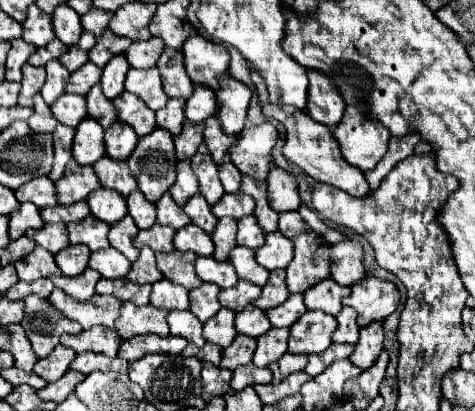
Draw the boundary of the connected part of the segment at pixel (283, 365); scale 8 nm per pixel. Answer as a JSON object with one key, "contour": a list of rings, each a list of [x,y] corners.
{"contour":[[[284,354],[280,360],[272,362],[268,368],[272,370],[274,378],[272,378],[272,384],[280,384],[286,376],[294,374],[294,372],[300,372],[304,370],[308,364],[308,356],[292,356],[292,354]]]}

